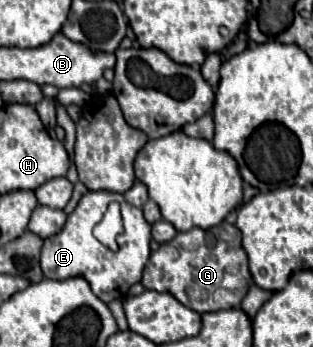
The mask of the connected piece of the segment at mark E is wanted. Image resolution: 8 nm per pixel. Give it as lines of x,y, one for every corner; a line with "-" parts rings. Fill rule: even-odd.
99,190
99,192
87,192
81,202
77,204
77,208
67,216
65,228
47,238
43,244
43,252
41,252
41,268
45,278
51,280
67,280
67,278
85,278
93,290
93,294
97,298
101,298
103,302
111,302
111,300
123,300
129,292
129,288
133,284
137,284
141,280
143,268
149,260
149,242
151,242
151,226
147,224
147,220
141,216
139,208
133,208
123,194
117,192
107,192
107,190
-
111,202
119,202
121,204
121,214
123,214
123,222
125,222
125,232
119,236
119,250
111,252
105,244
101,244
95,236
93,236
93,228
95,224
101,222
107,206

